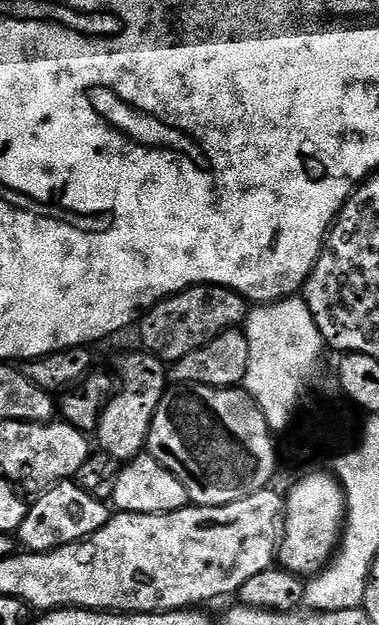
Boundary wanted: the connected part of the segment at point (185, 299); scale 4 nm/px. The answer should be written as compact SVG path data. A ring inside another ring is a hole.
M207 283L180 291L144 312L138 323L143 350L165 365L177 363L186 353L194 353L194 349L202 349L202 345L214 341L214 337L239 328L248 318L249 310L249 300L229 287Z

